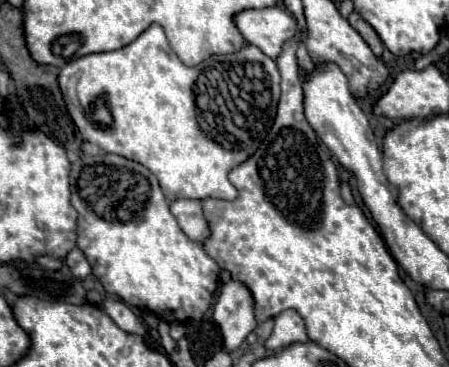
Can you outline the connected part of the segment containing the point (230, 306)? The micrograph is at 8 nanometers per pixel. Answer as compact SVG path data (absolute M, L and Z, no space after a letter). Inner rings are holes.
M241 281L225 283L213 307L213 317L221 327L225 349L239 349L245 337L257 327L253 295L247 285Z

